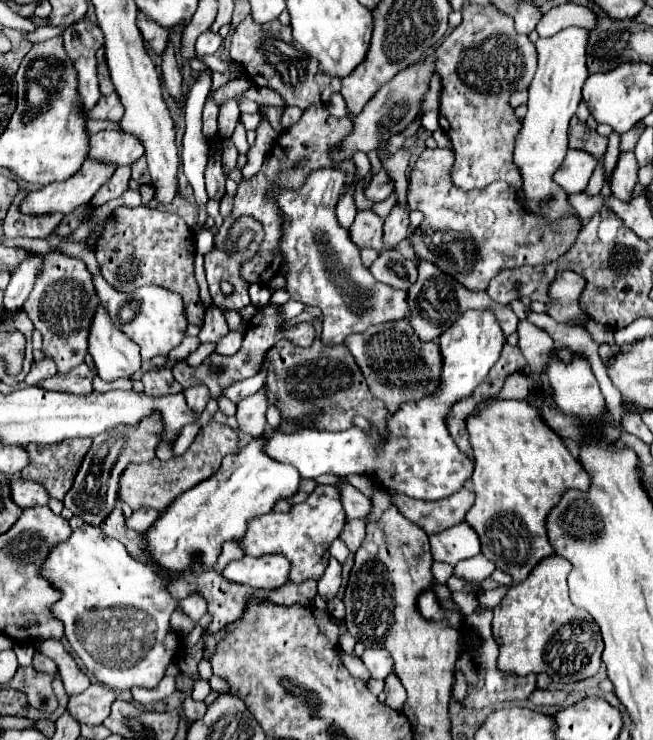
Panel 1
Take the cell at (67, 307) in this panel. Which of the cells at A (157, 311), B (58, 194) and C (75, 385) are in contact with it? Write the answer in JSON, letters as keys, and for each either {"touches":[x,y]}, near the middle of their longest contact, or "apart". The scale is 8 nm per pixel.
{"A":{"touches":[96,292]},"B":"apart","C":{"touches":[70,369]}}

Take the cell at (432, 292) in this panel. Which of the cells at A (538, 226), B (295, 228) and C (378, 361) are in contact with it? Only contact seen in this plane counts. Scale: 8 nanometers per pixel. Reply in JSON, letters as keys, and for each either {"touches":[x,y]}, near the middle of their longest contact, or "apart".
{"A":{"touches":[451,276]},"B":{"touches":[408,305]},"C":{"touches":[417,334]}}

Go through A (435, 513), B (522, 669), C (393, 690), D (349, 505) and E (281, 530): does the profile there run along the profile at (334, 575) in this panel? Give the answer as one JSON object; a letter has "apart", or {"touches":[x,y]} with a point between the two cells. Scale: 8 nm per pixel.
{"A":"apart","B":"apart","C":"apart","D":"apart","E":{"touches":[325,569]}}

